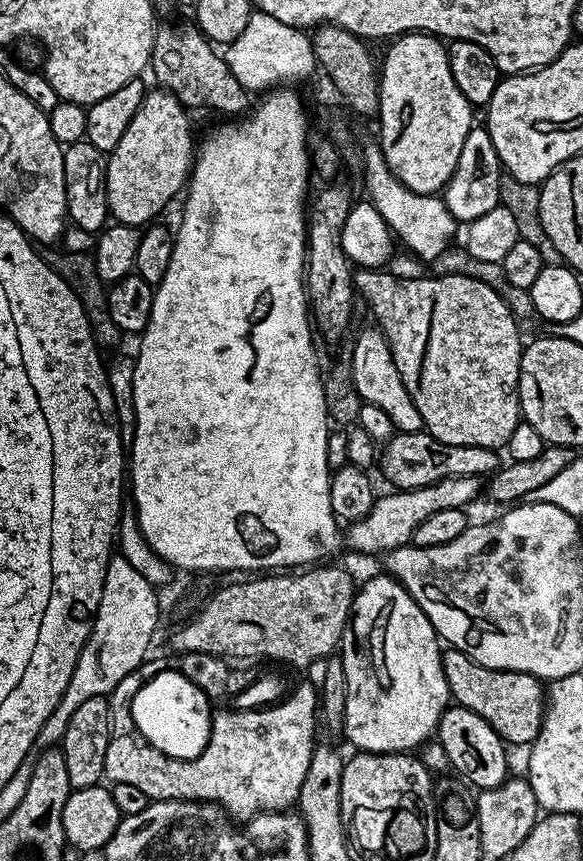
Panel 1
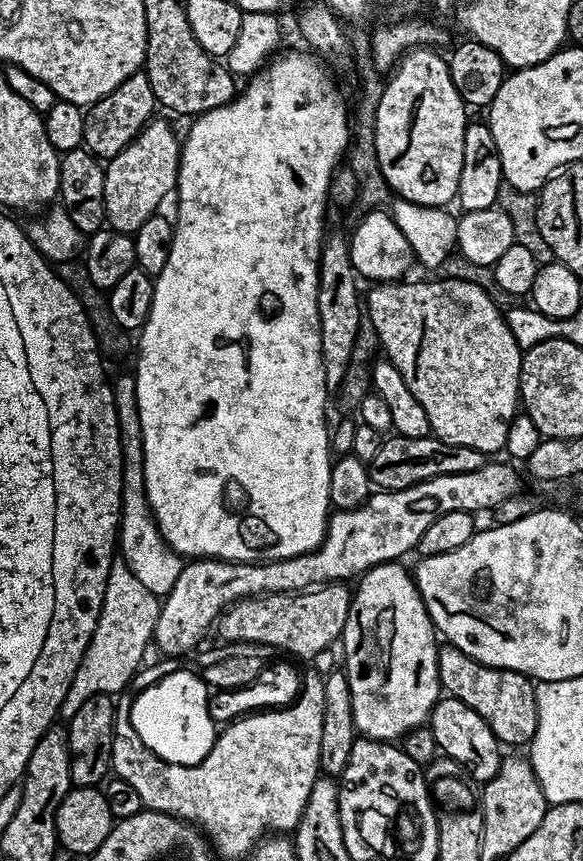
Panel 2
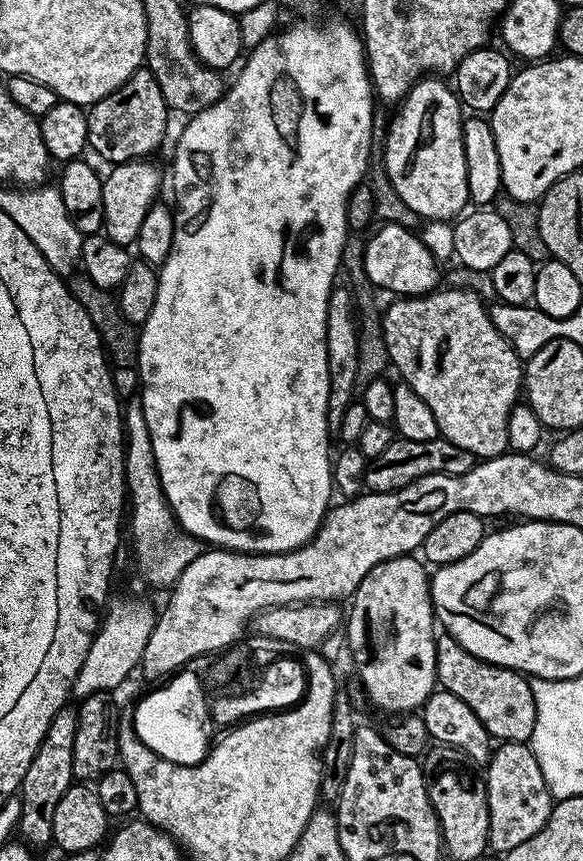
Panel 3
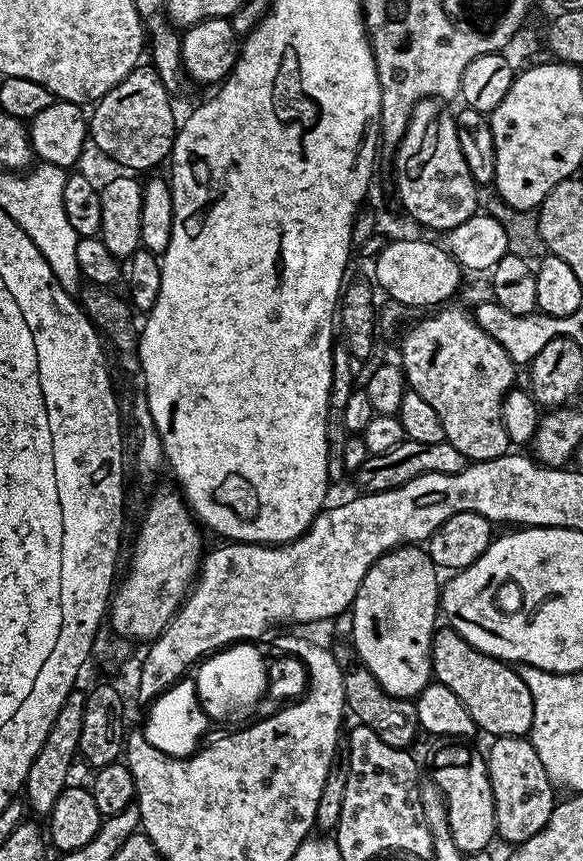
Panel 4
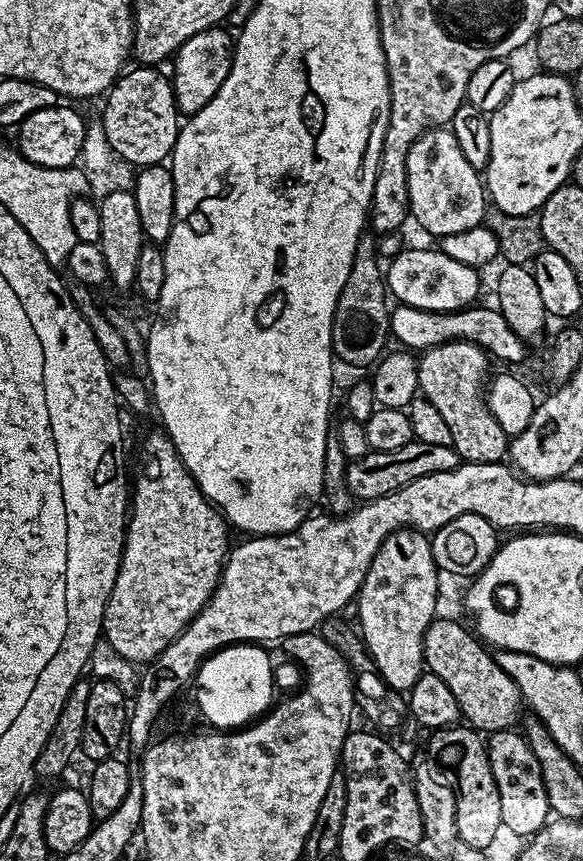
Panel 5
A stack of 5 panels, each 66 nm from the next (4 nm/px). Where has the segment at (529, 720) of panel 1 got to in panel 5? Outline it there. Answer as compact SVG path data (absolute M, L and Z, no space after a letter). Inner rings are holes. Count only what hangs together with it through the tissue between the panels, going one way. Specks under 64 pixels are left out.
M433 619L431 626L424 631L425 669L450 686L454 698L458 698L461 717L477 732L491 734L509 731L522 709L518 686L510 674L496 664L495 655L481 643L475 631L468 629L467 632L456 620L440 619Z

